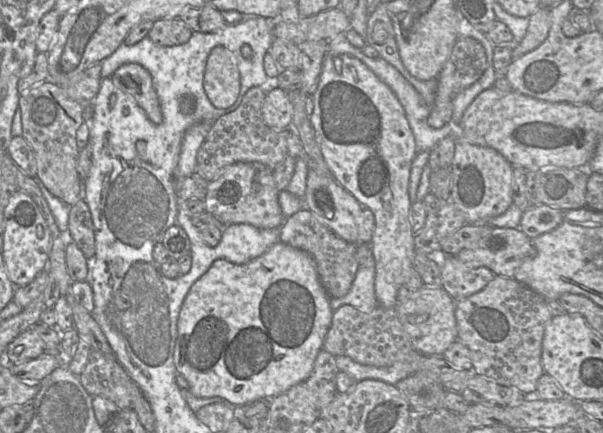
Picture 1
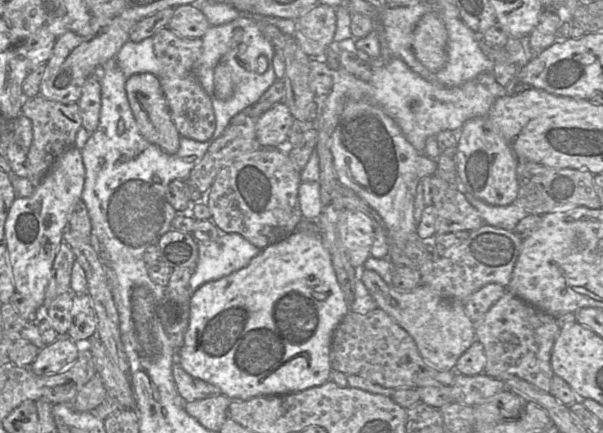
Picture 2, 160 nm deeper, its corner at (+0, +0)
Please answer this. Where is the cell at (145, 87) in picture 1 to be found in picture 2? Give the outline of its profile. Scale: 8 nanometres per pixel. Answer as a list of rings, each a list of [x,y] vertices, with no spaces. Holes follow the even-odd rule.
[[[151,73],[134,74],[127,78],[125,90],[131,111],[143,138],[169,155],[176,154],[179,150],[181,135],[171,118],[158,77]]]

